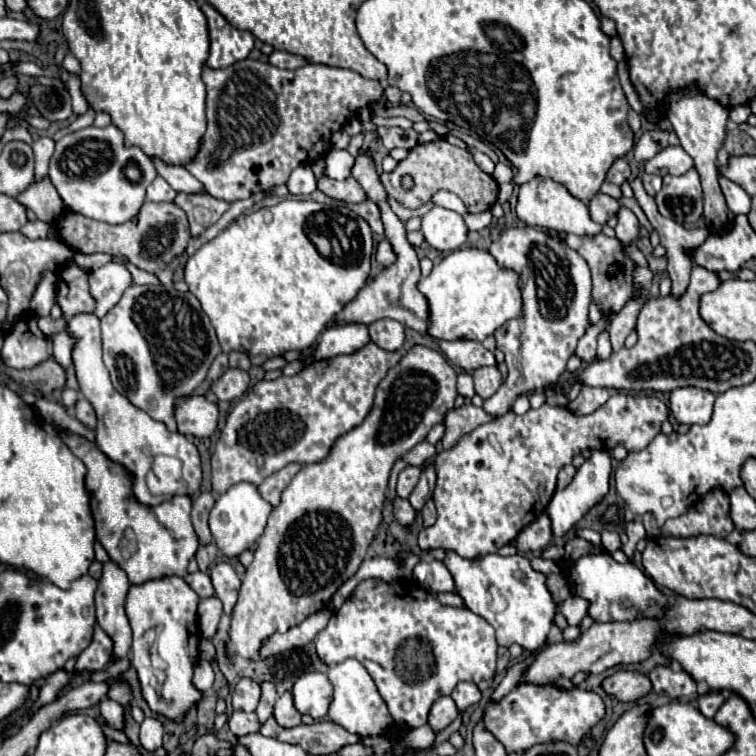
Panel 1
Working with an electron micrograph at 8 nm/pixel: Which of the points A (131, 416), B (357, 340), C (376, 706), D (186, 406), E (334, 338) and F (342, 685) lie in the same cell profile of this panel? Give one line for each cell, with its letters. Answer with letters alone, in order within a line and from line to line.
A
B E
C F
D

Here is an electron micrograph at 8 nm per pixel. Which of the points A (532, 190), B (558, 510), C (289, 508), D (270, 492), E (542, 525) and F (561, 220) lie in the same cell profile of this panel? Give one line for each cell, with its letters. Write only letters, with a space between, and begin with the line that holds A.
A F
B
C
D
E

